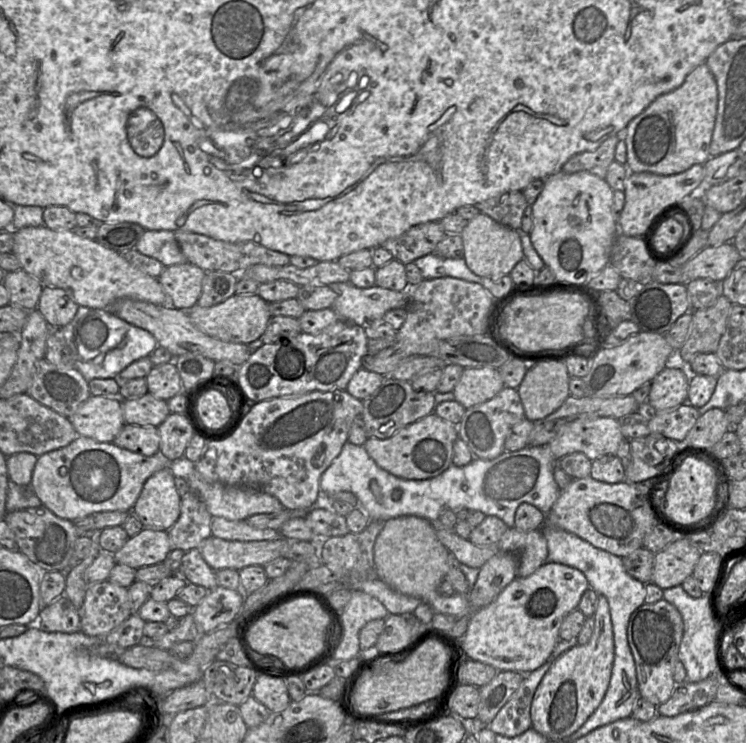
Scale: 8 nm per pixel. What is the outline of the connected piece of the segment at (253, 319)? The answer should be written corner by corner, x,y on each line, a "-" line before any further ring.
234,294
227,300
211,307
194,306
188,310
192,323
203,333
231,343
250,344
262,338
269,320
272,318
269,304
258,294

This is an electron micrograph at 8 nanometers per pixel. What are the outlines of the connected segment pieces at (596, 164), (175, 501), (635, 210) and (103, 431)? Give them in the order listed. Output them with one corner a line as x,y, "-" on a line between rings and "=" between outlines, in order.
610,136
596,150
572,156
562,166
562,172
572,174
579,171
587,171
605,179
610,163
615,160
615,149
620,137
622,136
=
170,468
150,476
132,508
144,528
168,531
180,516
181,497
=
695,164
686,171
672,175
658,175
650,172
630,172
625,181
625,202
618,219
618,230
626,236
639,236
655,214
672,204
698,195
704,188
704,166
=
91,395
69,418
79,436
113,442
124,427
122,400

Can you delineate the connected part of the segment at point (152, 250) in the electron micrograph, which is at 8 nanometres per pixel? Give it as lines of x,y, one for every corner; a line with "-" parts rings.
145,230
134,249
155,258
165,267
187,262
174,232
169,230

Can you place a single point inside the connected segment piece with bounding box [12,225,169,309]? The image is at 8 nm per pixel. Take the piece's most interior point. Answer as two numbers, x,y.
94,276

